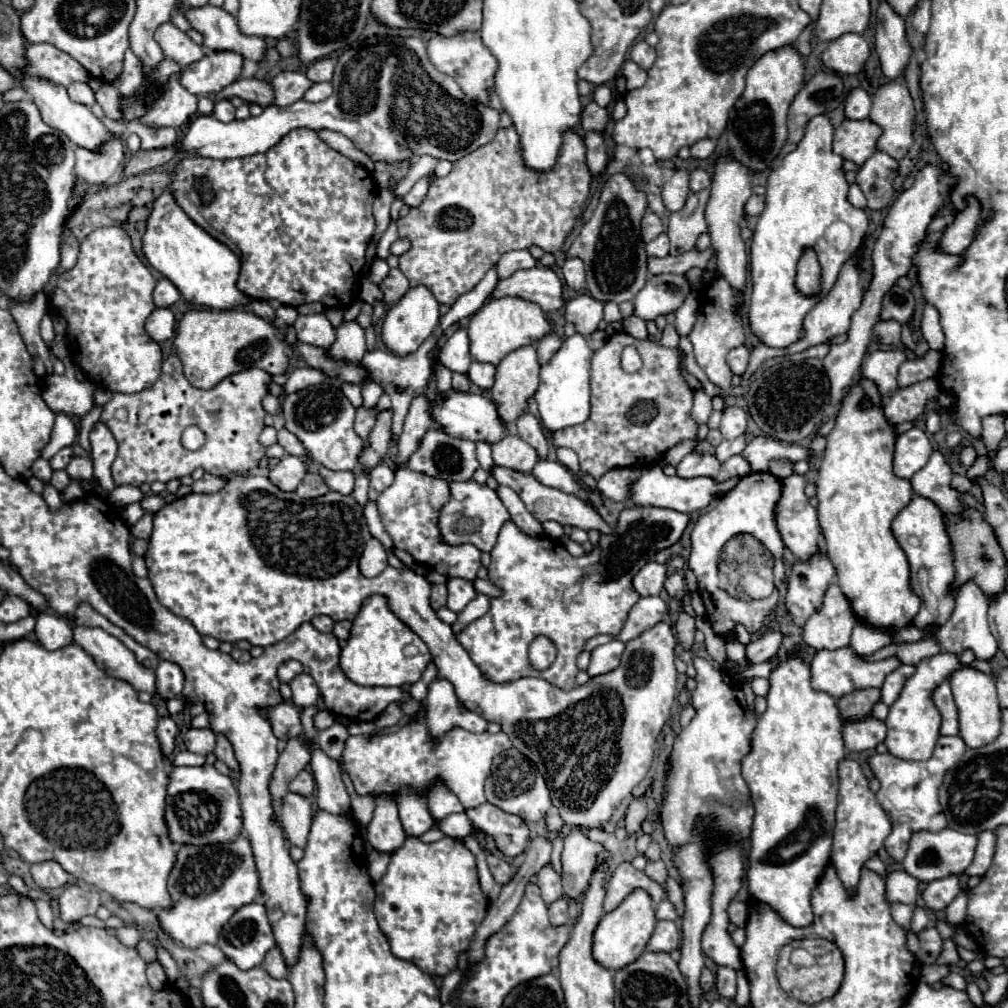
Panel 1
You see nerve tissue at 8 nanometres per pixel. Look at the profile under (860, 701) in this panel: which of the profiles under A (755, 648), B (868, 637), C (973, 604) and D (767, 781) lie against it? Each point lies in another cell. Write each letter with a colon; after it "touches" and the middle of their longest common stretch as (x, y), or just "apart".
A: apart
B: apart
C: apart
D: touches (838, 712)

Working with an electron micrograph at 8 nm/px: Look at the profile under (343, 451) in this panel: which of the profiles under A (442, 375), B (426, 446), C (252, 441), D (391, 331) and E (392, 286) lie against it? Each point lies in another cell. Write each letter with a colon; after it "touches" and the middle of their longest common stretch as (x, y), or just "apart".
A: apart
B: apart
C: apart
D: apart
E: apart

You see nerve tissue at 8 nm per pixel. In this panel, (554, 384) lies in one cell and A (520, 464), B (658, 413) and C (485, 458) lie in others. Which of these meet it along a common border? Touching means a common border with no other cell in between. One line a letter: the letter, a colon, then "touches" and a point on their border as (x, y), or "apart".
A: apart
B: touches (590, 400)
C: apart

